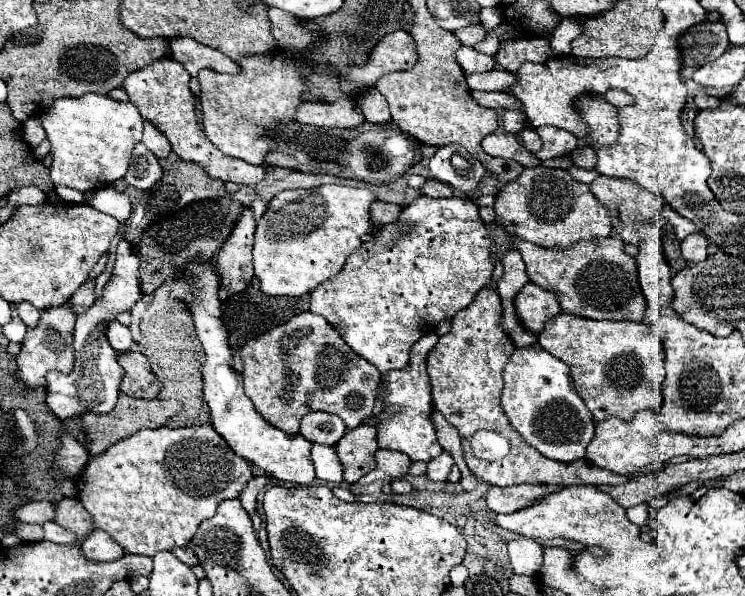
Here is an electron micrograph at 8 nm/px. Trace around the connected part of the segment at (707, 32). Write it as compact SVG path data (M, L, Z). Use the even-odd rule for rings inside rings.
M705 21L689 27L679 37L683 65L705 65L717 59L729 47L727 31L721 21Z

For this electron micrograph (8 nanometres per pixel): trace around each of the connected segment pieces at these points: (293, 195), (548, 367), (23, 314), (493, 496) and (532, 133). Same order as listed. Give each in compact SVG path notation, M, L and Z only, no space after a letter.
M321 185L317 189L293 189L277 193L257 221L253 243L253 267L265 295L301 297L319 283L335 277L347 255L373 231L369 205L375 195L369 189Z
M533 347L517 349L503 371L505 387L501 405L509 417L513 429L541 455L571 463L585 457L585 449L595 435L595 423L591 411L585 407L581 397L575 393L569 367L547 351Z
M21 301L21 303L15 303L15 305L11 305L15 311L17 311L17 315L23 319L23 323L27 325L27 327L37 327L37 321L39 321L39 317L41 317L41 311L37 311L31 303L25 303L25 301Z
M511 485L511 487L489 487L487 505L495 513L515 513L523 507L533 505L549 493L561 491L561 485Z
M525 127L521 133L521 141L523 141L523 147L531 153L537 153L541 149L541 139L537 135L537 131L533 127Z

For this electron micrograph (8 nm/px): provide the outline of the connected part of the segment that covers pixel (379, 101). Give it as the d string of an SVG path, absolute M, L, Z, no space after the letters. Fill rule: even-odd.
M367 89L365 93L361 93L357 97L357 103L365 115L365 119L369 123L375 123L375 125L383 125L383 123L389 123L391 121L391 113L389 113L389 105L385 101L385 97L375 89Z

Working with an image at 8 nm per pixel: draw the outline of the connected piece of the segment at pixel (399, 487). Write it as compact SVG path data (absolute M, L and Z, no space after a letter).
M395 479L395 481L391 481L391 491L395 495L411 495L413 485L409 481L405 481L405 479Z

